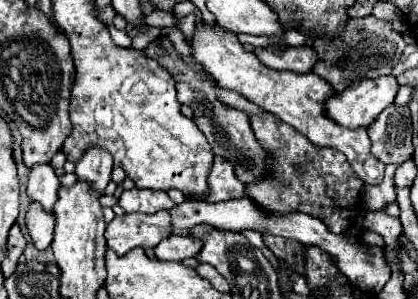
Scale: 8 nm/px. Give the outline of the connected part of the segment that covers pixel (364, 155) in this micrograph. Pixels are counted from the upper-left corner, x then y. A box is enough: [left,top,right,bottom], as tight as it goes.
[192,25,384,185]

